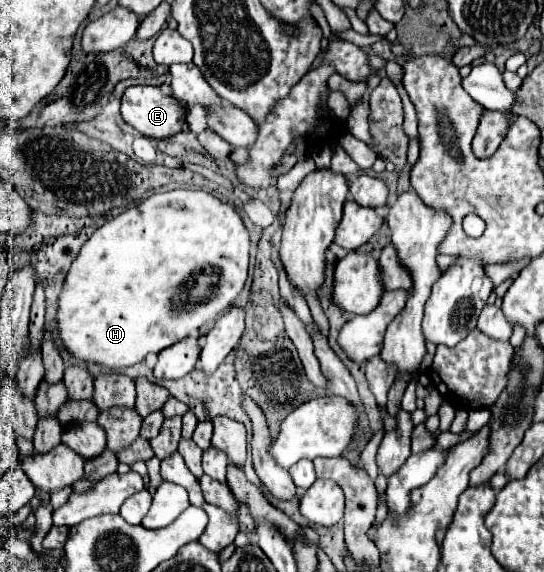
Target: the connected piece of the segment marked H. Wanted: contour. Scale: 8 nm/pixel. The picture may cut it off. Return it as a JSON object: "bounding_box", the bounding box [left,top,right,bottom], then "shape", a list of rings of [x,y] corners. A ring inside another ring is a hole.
{"bounding_box":[57,189,249,371],"shape":[[[175,189],[147,197],[101,225],[73,261],[59,295],[57,313],[57,327],[65,347],[81,361],[93,361],[121,371],[123,367],[143,361],[147,353],[159,353],[183,337],[197,333],[203,323],[211,317],[219,317],[219,313],[231,307],[243,289],[249,271],[249,243],[247,227],[237,209],[211,193]],[[207,267],[219,273],[219,283],[211,301],[195,303],[193,307],[183,303],[181,291],[187,287],[187,281]]]}

